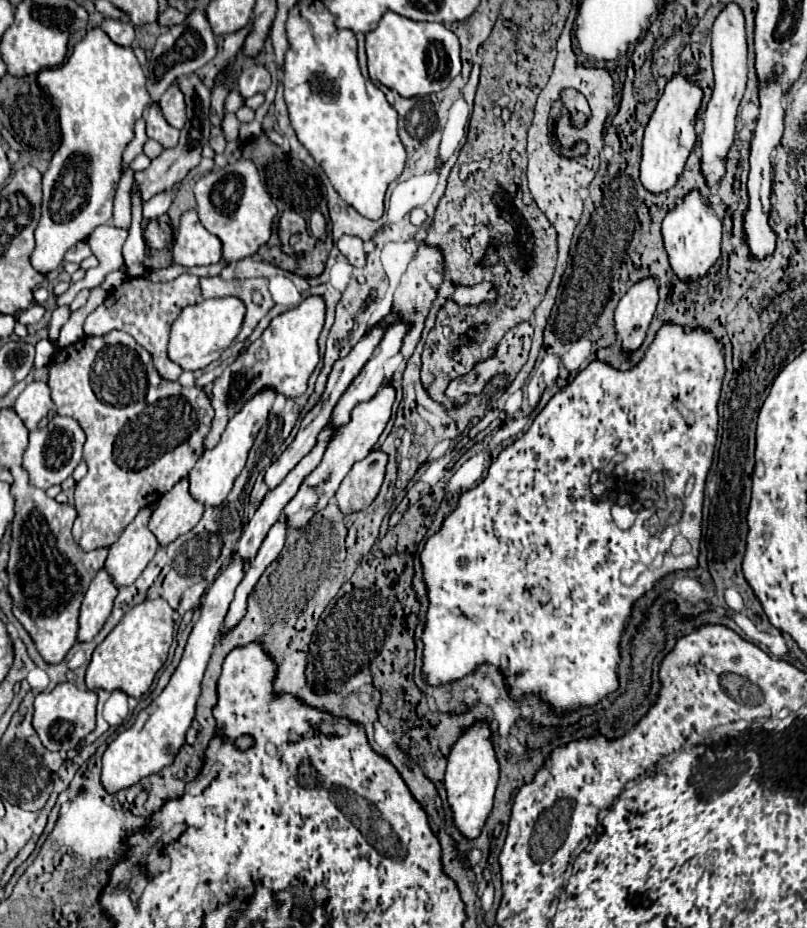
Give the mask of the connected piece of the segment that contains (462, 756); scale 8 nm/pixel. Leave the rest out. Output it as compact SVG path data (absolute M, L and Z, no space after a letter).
M485 722L469 728L453 746L449 754L449 764L445 772L445 790L447 790L447 802L453 810L453 826L467 838L475 840L485 820L491 814L493 806L493 794L499 778L499 764L495 760L495 750L491 742L491 730Z

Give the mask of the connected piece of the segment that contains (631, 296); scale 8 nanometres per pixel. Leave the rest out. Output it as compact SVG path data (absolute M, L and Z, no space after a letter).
M647 276L645 280L633 284L627 290L627 294L619 300L619 306L615 310L615 328L619 338L623 340L625 350L633 352L643 344L657 302L659 292L653 276Z

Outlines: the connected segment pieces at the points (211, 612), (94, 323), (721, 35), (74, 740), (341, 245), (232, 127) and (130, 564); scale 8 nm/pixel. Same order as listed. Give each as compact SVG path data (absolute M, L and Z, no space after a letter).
M233 558L225 568L221 568L219 578L213 582L213 586L209 588L209 592L203 598L201 618L197 620L197 624L193 626L193 630L189 634L183 658L181 658L177 670L173 672L169 684L145 710L139 712L135 724L131 728L127 728L125 732L121 732L107 746L107 750L103 754L101 782L109 794L117 794L125 788L131 788L141 778L151 776L153 772L159 772L161 768L173 764L179 748L185 744L185 732L189 730L189 726L193 722L195 704L197 704L197 698L201 692L199 684L201 684L203 672L207 668L209 656L213 652L219 628L225 620L225 612L229 610L235 588L239 586L239 582L243 578L243 568L245 568L245 562L241 558Z
M181 274L179 278L171 282L151 282L147 278L129 278L119 288L115 288L107 300L97 306L85 320L83 332L85 336L103 336L111 330L123 330L131 334L151 356L153 364L161 378L165 380L177 380L183 372L175 362L167 356L167 340L169 340L169 328L173 320L181 314L185 306L197 304L199 300L199 278L193 274Z
M731 2L719 12L719 16L713 22L711 46L713 46L715 88L713 88L713 98L707 104L707 110L703 112L701 152L703 152L703 174L709 186L715 186L725 174L725 156L733 144L735 118L747 84L747 34L745 34L743 10L739 4Z
M61 682L51 692L37 694L33 728L41 744L55 752L69 752L71 748L75 748L87 734L95 730L95 706L97 706L97 694L91 690L79 690L71 682Z
M343 236L337 242L337 248L341 254L353 264L353 266L365 266L365 246L363 240L357 236Z
M227 114L223 120L223 132L227 140L237 140L237 132L239 132L239 120L233 114Z
M143 508L123 530L119 540L109 548L105 570L109 572L115 586L133 584L159 548L155 536L147 528L149 516L151 510Z

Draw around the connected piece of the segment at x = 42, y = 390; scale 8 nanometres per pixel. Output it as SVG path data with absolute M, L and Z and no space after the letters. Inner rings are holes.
M31 382L17 398L13 410L23 420L27 430L35 430L41 418L45 418L53 408L51 390L45 382Z

